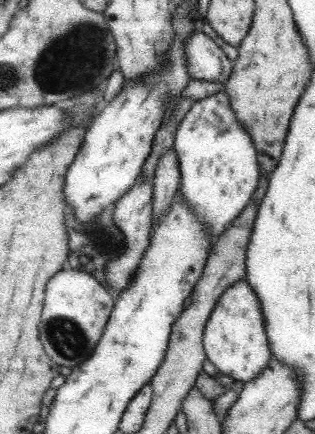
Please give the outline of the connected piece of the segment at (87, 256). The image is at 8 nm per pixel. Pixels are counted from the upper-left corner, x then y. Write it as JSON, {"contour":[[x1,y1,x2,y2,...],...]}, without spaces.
{"contour":[[113,205,106,207,101,212,99,218,85,224,81,224,81,221,73,218,73,213,70,211,69,207,64,217,65,228,68,233,69,255,68,258,65,259,62,269,78,270,93,275,115,298,119,295,119,292,115,292,115,290,108,288,104,275,108,263,112,262,113,259,117,259,117,255,121,255,121,251,125,251,125,239,124,233,121,233,120,229,117,229,116,223,114,223,112,207]]}

